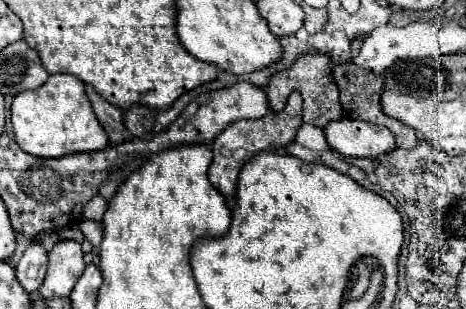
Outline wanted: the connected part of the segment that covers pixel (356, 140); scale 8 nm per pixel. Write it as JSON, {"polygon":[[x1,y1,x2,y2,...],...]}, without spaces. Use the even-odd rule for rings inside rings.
{"polygon":[[341,119,323,129,327,143,345,157,375,159,395,149,395,135,379,125,355,119]]}

